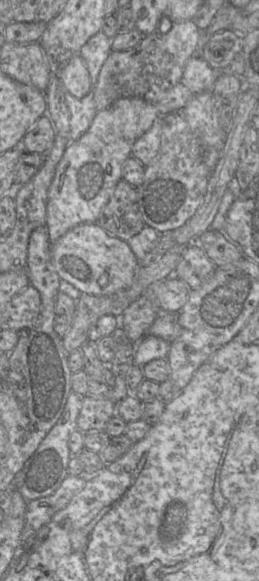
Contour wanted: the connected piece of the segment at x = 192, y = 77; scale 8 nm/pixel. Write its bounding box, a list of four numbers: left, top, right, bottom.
[180,56,223,94]

